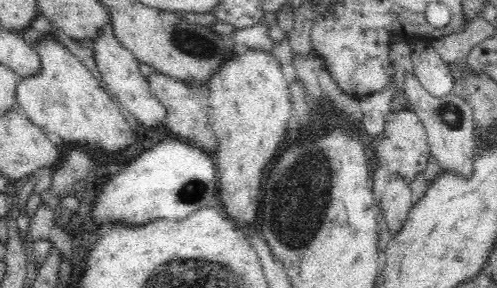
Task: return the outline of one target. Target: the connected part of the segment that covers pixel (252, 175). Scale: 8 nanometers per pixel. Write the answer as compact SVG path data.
M246 49L246 53L234 53L218 67L218 70L207 82L207 101L210 122L216 134L218 146L209 155L213 158L217 172L217 198L222 200L220 208L234 220L238 222L254 222L256 210L258 210L258 196L260 196L260 180L262 172L272 162L282 146L286 142L286 131L292 101L288 83L282 73L280 62L268 51L258 49Z

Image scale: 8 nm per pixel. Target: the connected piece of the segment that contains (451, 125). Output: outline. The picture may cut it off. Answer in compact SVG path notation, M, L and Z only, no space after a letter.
M406 73L403 91L407 101L411 104L411 111L417 114L424 125L431 154L438 161L440 170L469 177L471 162L476 155L474 153L473 110L469 102L453 92L441 97L432 96L415 75L410 75L410 73Z

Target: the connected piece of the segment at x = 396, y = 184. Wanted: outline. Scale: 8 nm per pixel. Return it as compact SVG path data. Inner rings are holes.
M394 176L388 180L381 198L382 223L390 229L393 236L398 235L406 223L412 203L412 191L404 179Z

